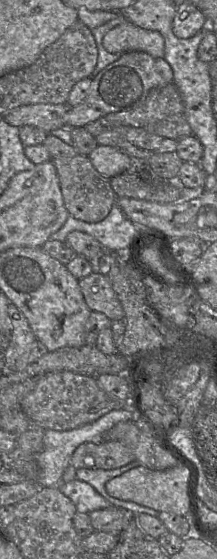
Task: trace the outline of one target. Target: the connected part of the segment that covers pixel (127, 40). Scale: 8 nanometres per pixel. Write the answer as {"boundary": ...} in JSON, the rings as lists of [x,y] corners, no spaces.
{"boundary":[[[128,20],[103,38],[103,46],[110,53],[141,51],[155,58],[163,58],[164,44],[159,32],[140,28]]]}

